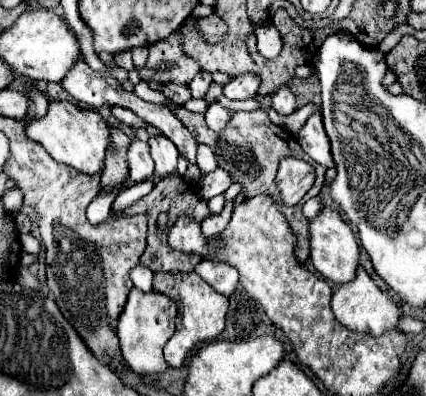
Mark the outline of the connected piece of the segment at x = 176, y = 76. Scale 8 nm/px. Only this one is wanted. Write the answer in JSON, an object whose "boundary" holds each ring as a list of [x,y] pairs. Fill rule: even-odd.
{"boundary":[[[178,34],[168,40],[150,46],[150,54],[144,68],[136,68],[140,80],[160,82],[160,84],[190,84],[200,72],[198,62],[188,58],[182,50]]]}

